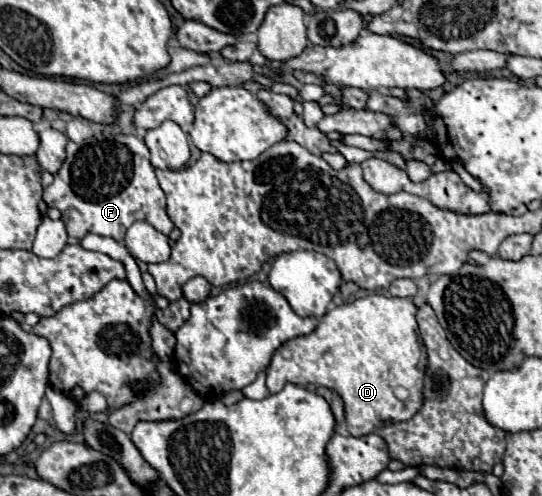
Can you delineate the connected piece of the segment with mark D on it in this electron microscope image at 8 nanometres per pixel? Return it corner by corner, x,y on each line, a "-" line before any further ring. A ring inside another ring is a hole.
368,295
356,299
346,305
338,305
334,311
328,311
318,327
304,337
290,339
282,347
276,349
270,361
270,375
266,369
266,385
268,391
274,395
278,393
284,383
294,385
318,385
336,391
344,401
346,411
346,425
350,435
362,437
368,433
376,433
386,423
408,421
422,405
422,381
426,371
426,347
422,337
418,335
416,311
412,299
398,299
398,297
384,297
384,295
-
394,389
404,389
408,397
398,397

